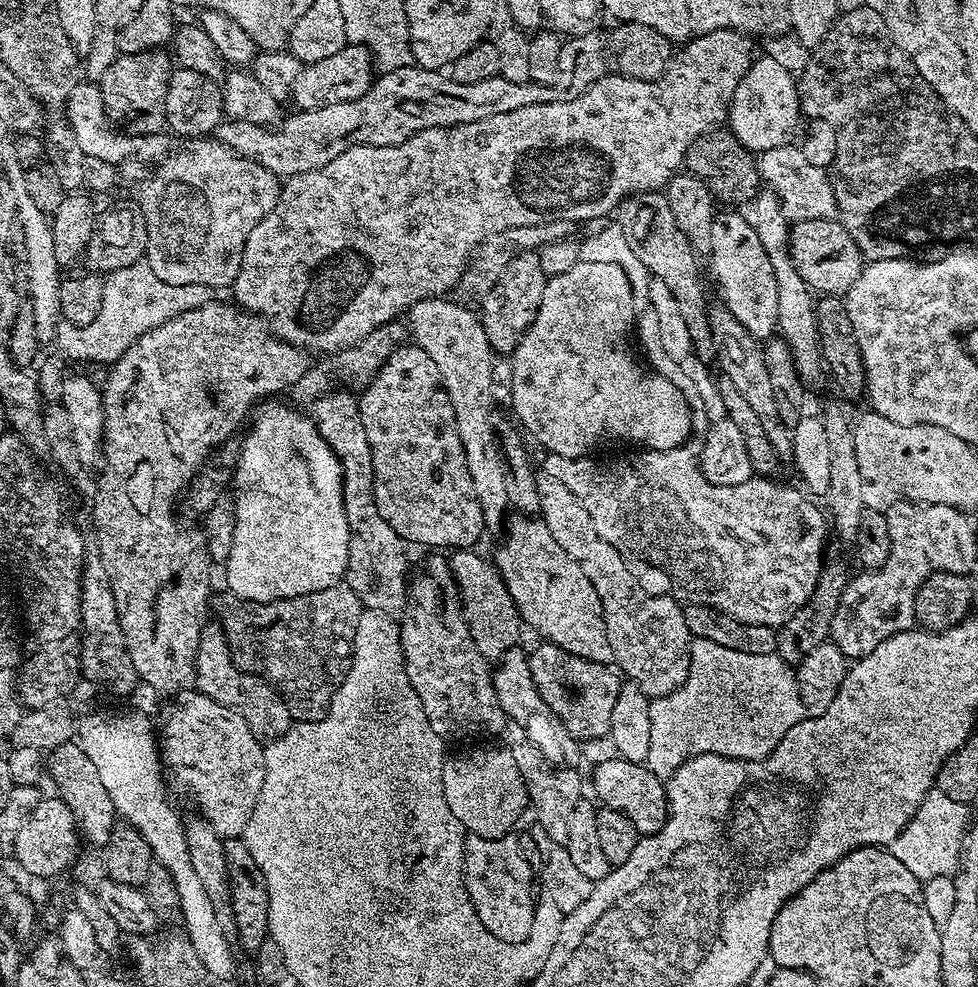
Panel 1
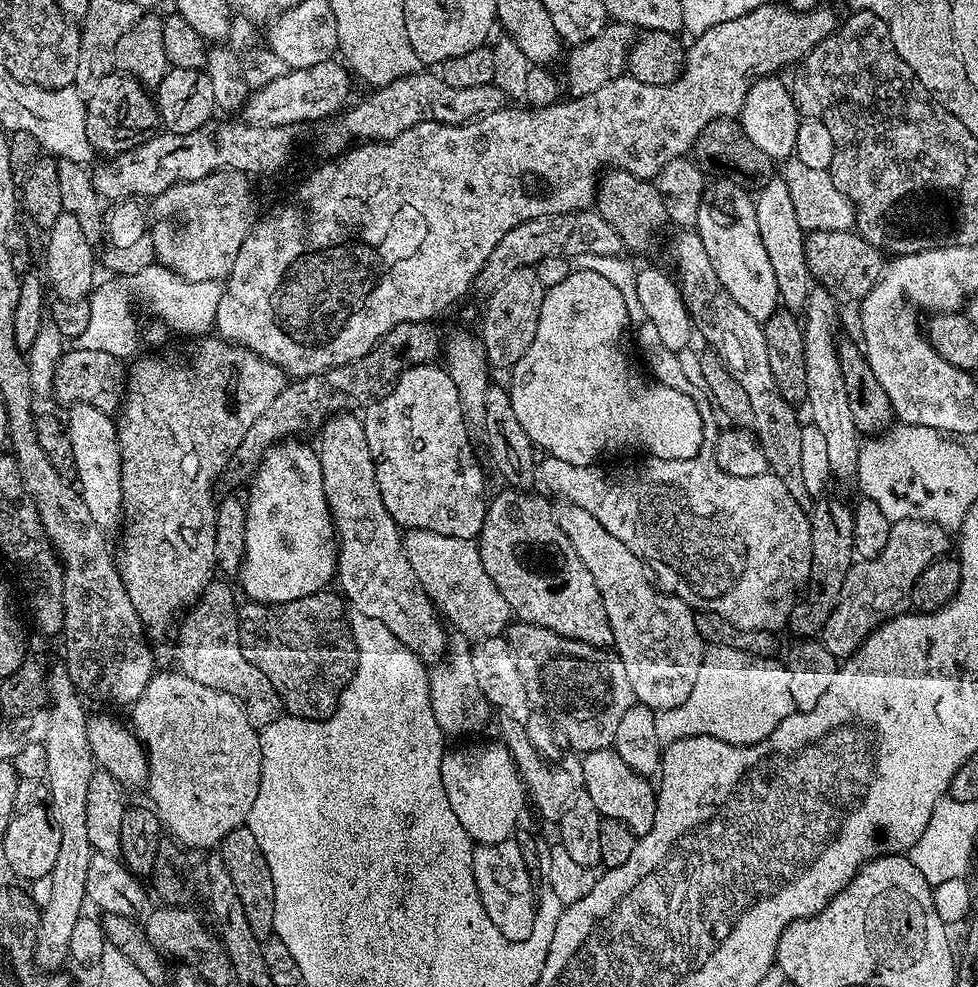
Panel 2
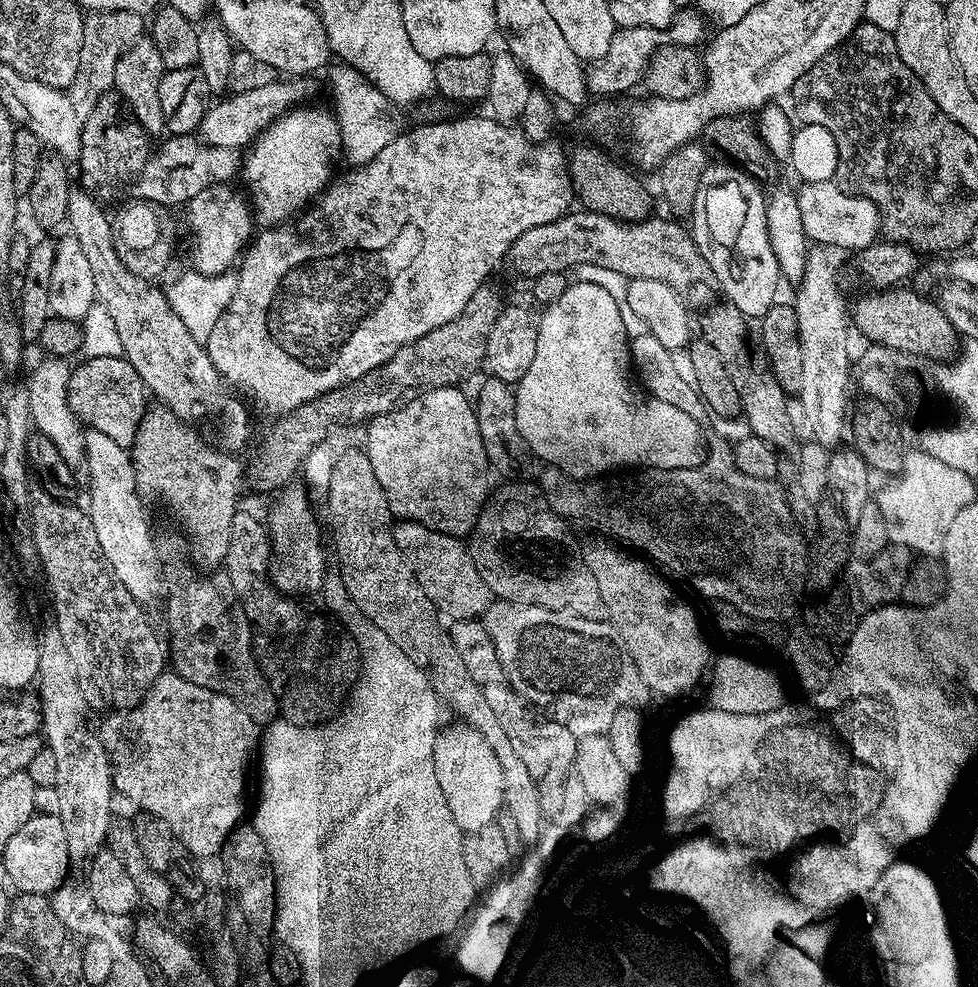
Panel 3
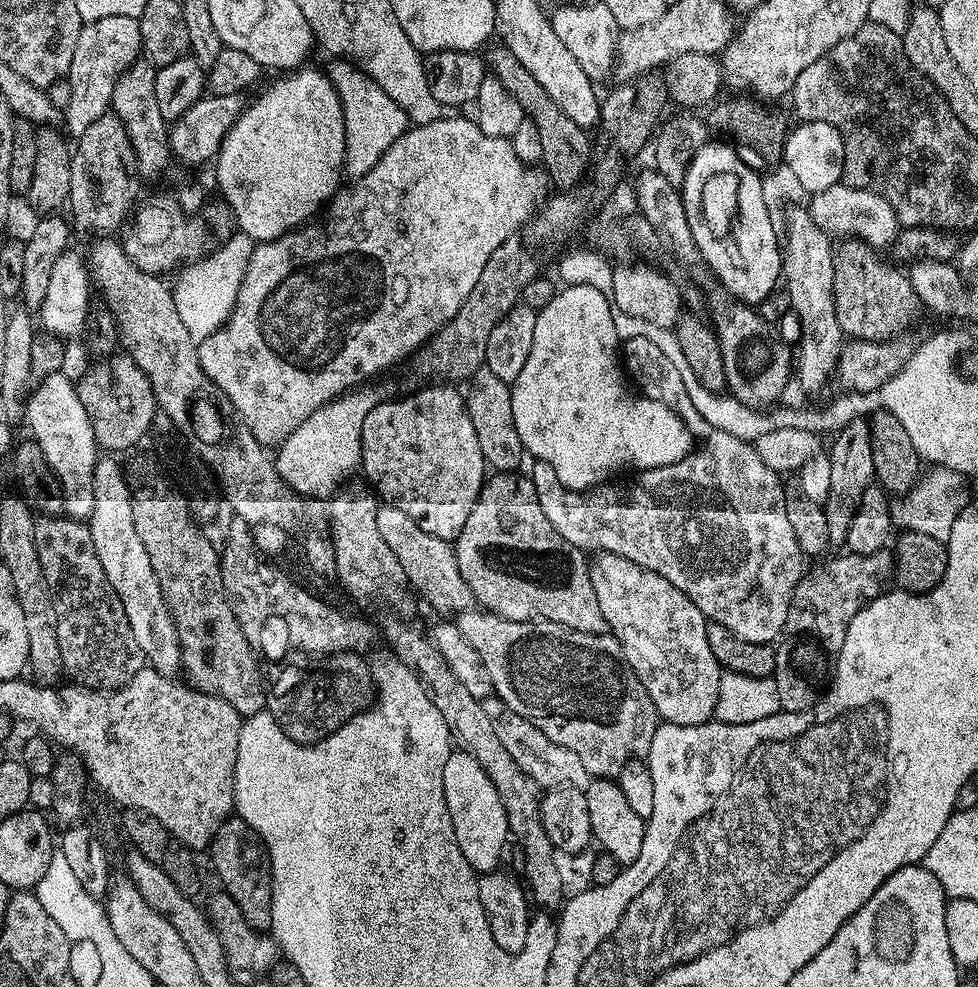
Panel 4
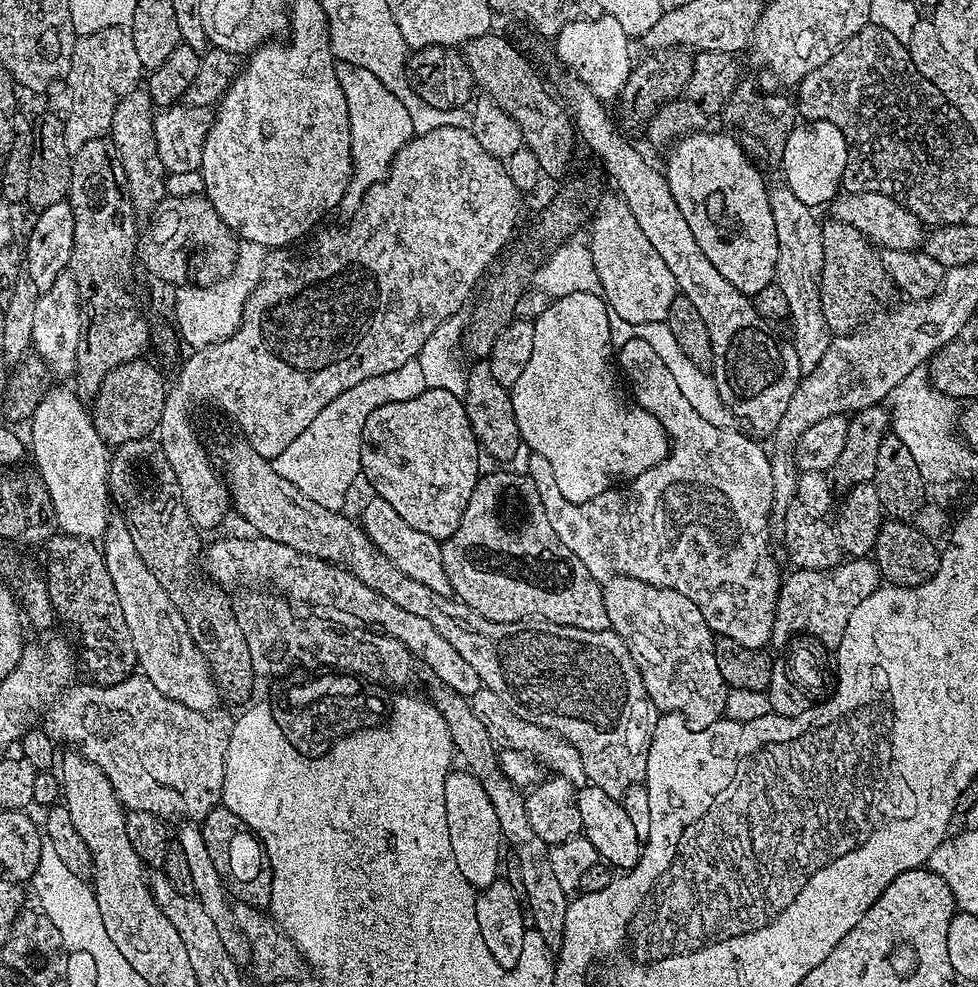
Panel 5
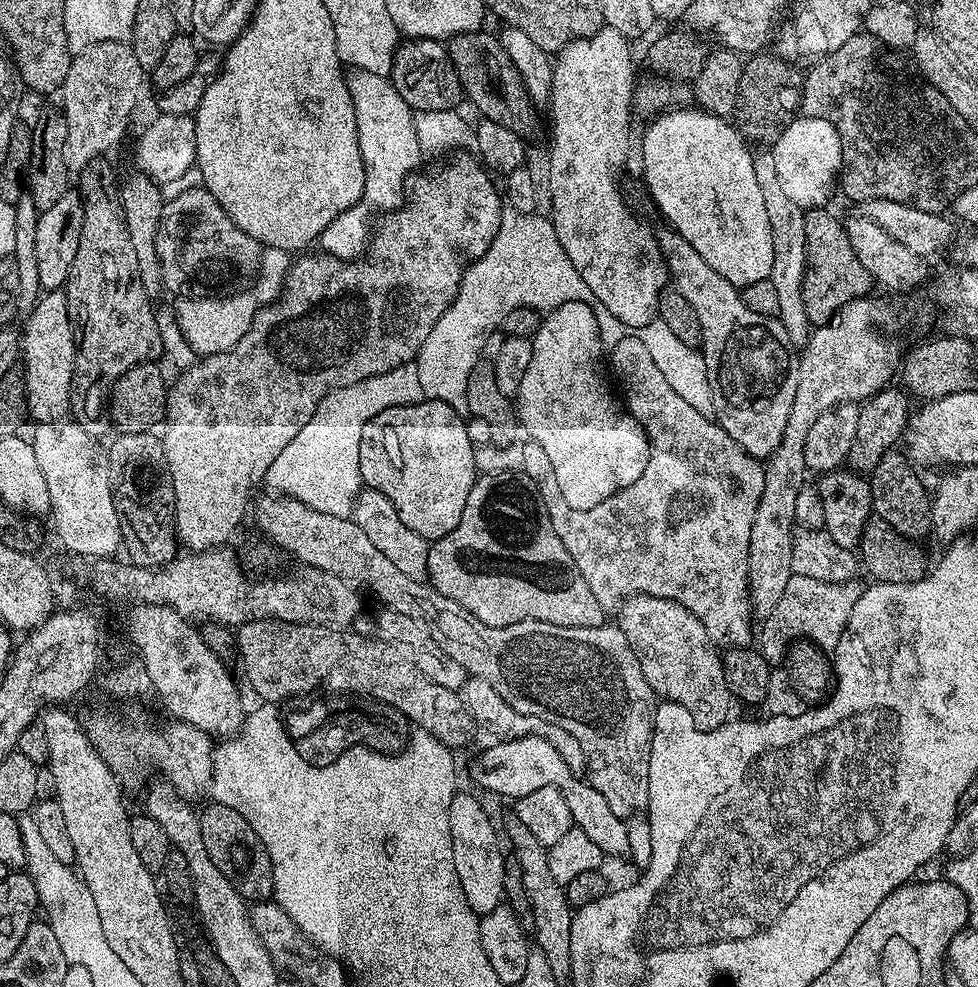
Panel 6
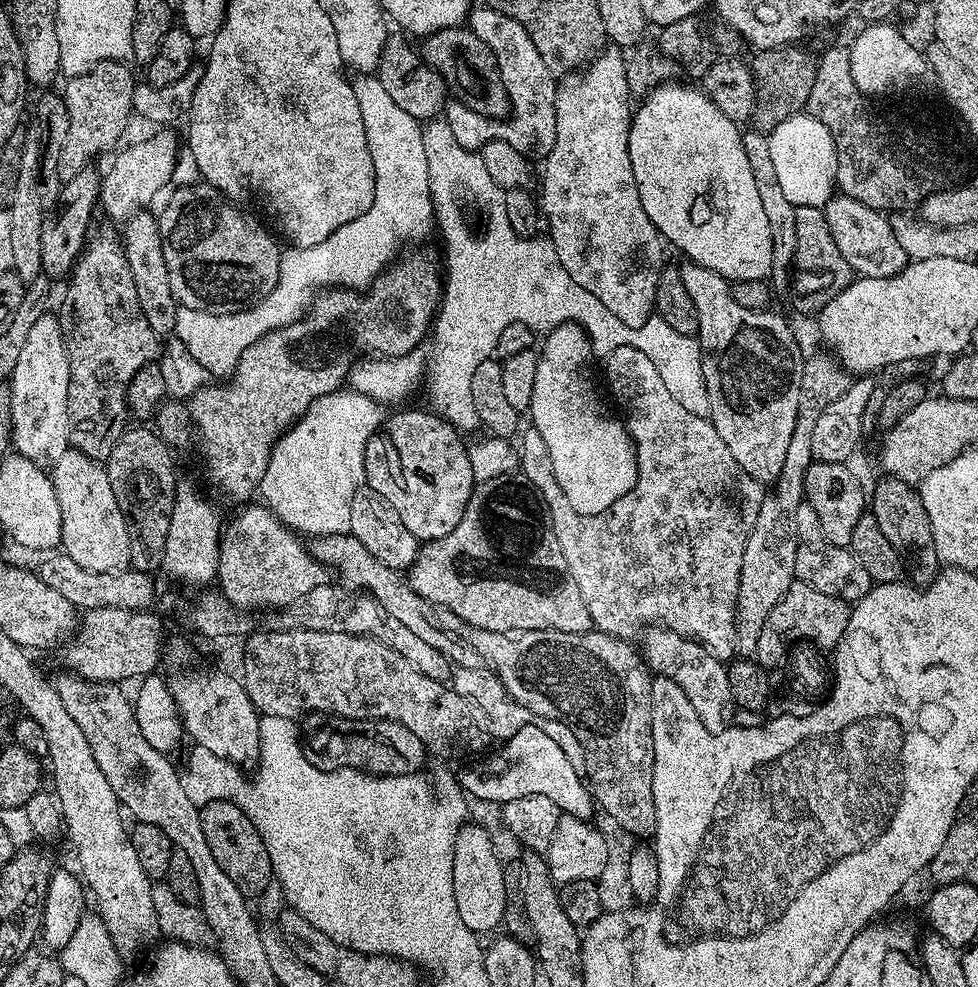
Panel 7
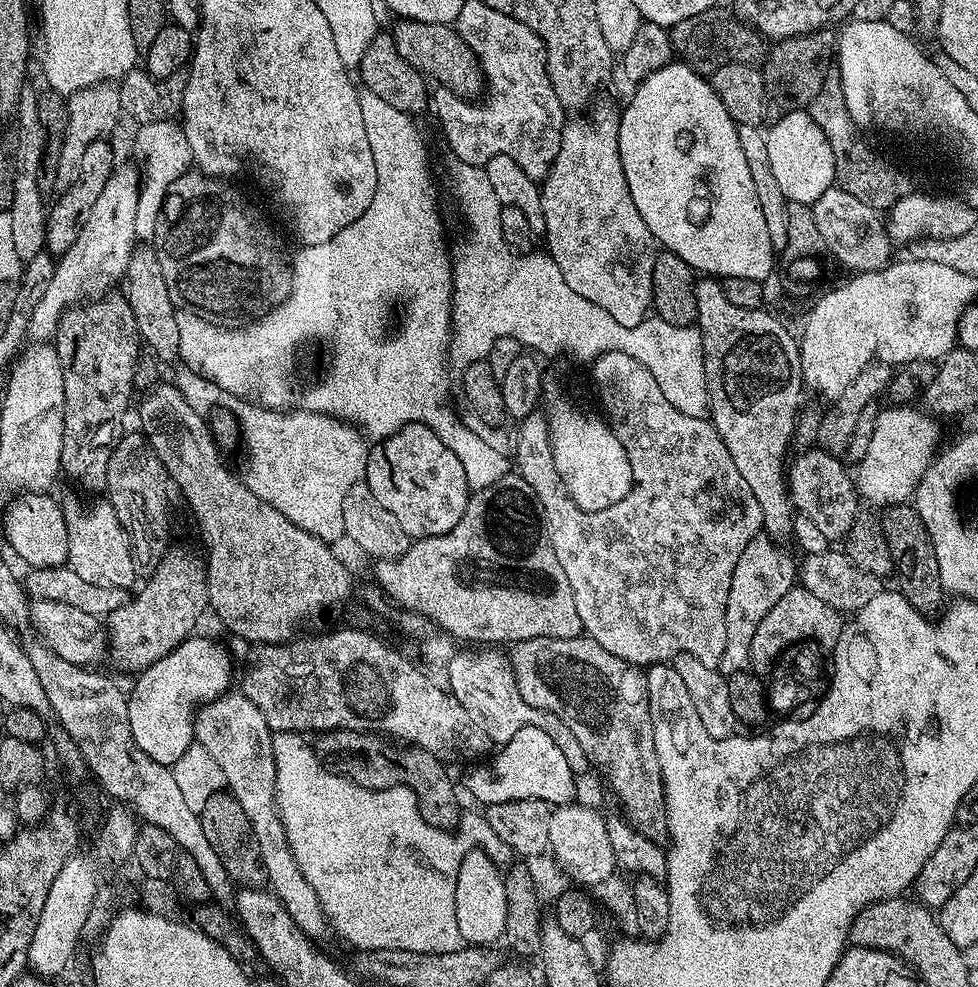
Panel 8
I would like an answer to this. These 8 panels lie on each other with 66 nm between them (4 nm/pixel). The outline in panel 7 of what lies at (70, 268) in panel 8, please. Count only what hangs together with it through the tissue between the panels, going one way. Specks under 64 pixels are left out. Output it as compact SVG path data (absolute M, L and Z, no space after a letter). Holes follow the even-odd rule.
M172 130L153 132L156 132L153 136L148 136L145 140L136 140L129 148L121 147L115 153L116 161L109 166L108 173L103 173L98 204L102 212L104 208L105 214L112 220L127 222L143 205L140 204L143 200L150 199L164 183L167 185L171 181L178 155L176 136Z

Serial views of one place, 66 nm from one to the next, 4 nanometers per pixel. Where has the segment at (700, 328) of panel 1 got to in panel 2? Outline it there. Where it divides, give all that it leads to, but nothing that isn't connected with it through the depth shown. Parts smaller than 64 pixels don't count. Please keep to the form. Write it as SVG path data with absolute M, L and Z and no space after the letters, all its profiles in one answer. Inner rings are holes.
M621 168L605 171L599 177L594 201L598 212L616 231L621 245L632 252L644 252L656 240L656 235L669 223L666 206L662 206L662 194L652 180L643 180Z

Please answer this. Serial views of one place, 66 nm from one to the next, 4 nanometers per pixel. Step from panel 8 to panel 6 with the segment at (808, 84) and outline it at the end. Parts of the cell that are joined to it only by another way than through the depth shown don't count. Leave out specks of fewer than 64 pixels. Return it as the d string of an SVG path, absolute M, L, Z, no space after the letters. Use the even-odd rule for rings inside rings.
M768 50L749 55L744 60L740 100L736 104L734 120L749 141L757 140L760 146L771 146L788 125L790 113L784 99L799 101L802 91L802 72L796 68L799 67L795 63Z

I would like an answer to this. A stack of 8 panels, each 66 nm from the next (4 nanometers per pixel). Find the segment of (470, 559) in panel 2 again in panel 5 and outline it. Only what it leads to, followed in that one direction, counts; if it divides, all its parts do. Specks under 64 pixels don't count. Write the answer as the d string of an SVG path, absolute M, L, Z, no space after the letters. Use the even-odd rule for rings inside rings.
M373 495L371 499L364 508L362 527L365 534L372 539L374 547L382 550L382 554L386 554L386 558L390 558L390 562L394 562L394 566L402 570L402 574L414 578L414 582L422 582L422 586L430 586L430 590L443 596L449 595L452 587L442 562L441 541L430 538L430 534L422 534L422 530L414 530L414 526L410 526L410 522L405 522L398 510L390 506L390 502L377 495Z

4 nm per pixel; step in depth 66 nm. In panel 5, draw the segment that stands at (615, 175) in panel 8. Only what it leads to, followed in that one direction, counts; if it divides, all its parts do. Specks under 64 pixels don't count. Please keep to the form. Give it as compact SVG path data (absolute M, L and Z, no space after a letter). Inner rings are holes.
M597 14L583 20L569 20L568 23L562 26L562 30L554 38L554 44L556 44L556 54L561 62L573 72L569 73L579 83L585 84L600 101L615 101L619 97L622 86L626 86L626 78L632 73L634 57L632 57L631 50L628 49L630 37L626 34L626 30L622 30L622 25L615 18ZM619 203L616 204L601 212L599 209L590 220L592 237L587 237L586 243L594 262L595 283L611 314L618 318L630 324L667 321L670 302L674 302L678 294L674 274L670 274L666 262L658 258L658 250L650 246L650 238L638 230L634 214L630 214L630 210Z

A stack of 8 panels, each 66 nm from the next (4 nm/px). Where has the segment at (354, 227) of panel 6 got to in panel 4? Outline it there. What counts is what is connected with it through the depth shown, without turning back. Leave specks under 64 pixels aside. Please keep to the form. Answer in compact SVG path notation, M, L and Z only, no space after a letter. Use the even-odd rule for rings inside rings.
M336 58L331 62L332 64L329 68L326 68L326 75L330 78L331 84L338 94L339 101L342 102L343 121L346 124L344 170L349 177L352 175L352 178L359 178L367 174L370 170L374 170L374 166L378 166L382 154L386 150L390 150L390 146L394 146L394 142L398 142L398 138L402 138L402 134L408 131L410 121L408 115L402 110L402 106L398 106L398 102L394 102L394 98L390 98L386 94L383 84L374 82L365 71L348 60Z

